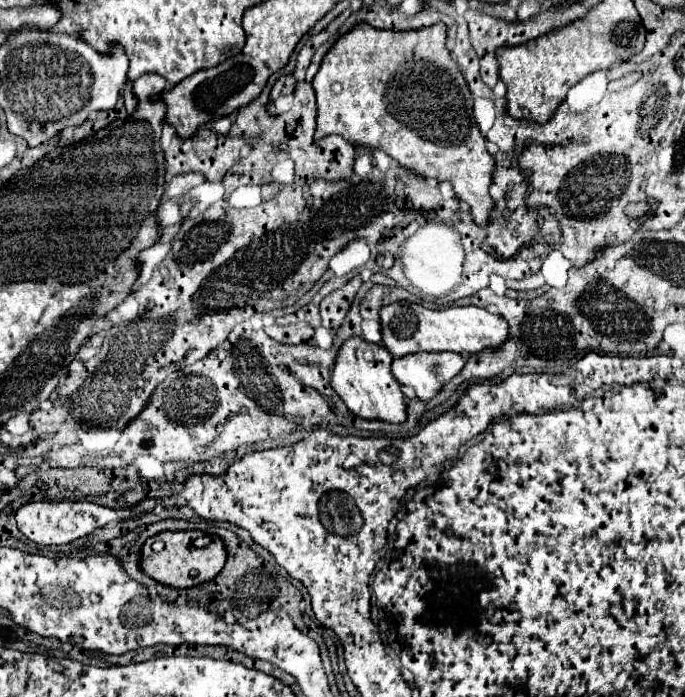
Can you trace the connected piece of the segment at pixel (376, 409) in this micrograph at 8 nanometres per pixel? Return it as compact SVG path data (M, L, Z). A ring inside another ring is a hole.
M352 337L342 345L342 349L336 357L336 365L332 367L332 389L342 397L346 407L362 419L378 419L378 421L386 421L386 423L404 423L406 421L406 397L400 391L400 383L394 379L390 365L392 365L392 355L384 347L368 343L360 337Z

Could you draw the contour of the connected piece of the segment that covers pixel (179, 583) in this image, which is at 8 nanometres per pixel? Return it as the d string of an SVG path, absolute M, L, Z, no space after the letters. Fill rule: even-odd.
M166 531L154 537L148 537L142 545L140 571L146 573L160 585L174 589L190 589L204 581L210 581L220 573L226 561L226 549L222 541L210 541L206 547L190 547L190 543L200 535L200 531Z

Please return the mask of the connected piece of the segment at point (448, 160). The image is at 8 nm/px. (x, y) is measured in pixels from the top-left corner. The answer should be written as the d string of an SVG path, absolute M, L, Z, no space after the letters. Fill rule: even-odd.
M436 23L418 31L392 33L384 29L372 29L370 25L358 25L352 33L346 33L326 53L320 71L314 77L318 125L316 139L328 135L340 135L354 147L380 149L400 163L410 173L448 181L458 201L470 207L470 215L476 225L488 225L494 209L494 199L488 189L492 185L494 157L486 151L486 139L482 137L474 115L472 95L450 51L446 49L446 25Z

